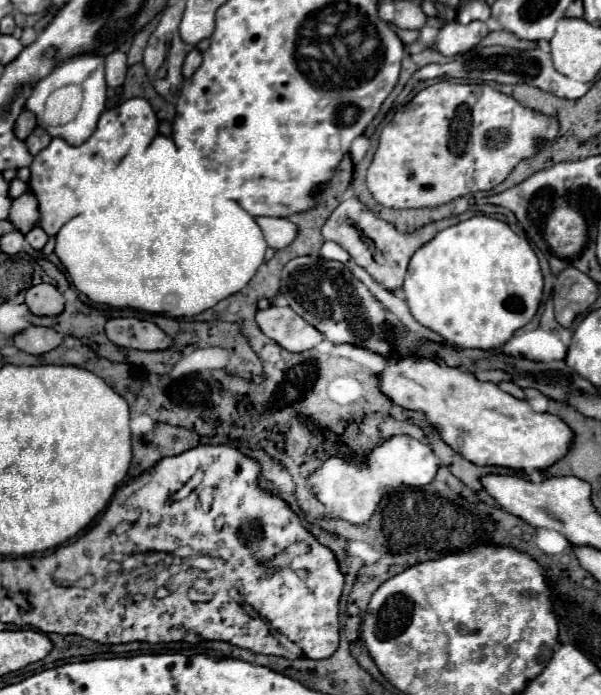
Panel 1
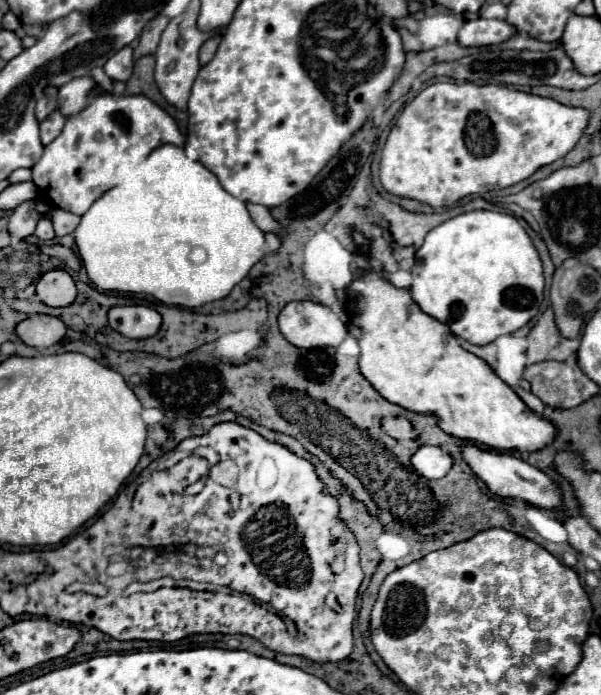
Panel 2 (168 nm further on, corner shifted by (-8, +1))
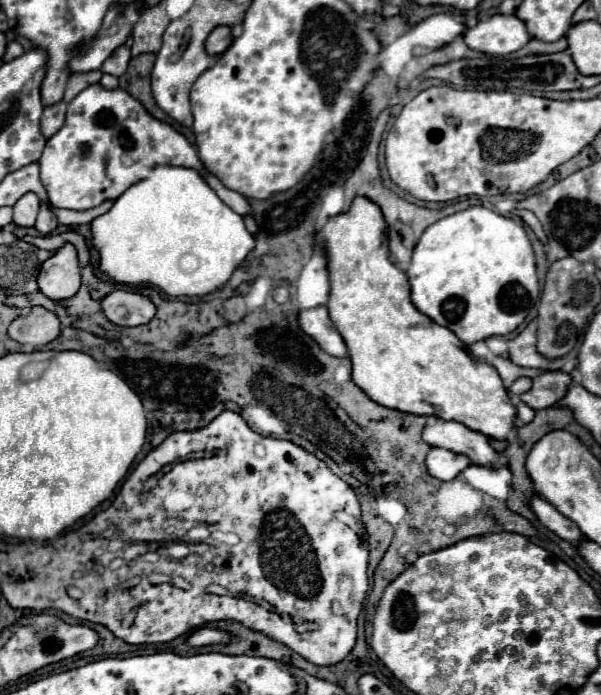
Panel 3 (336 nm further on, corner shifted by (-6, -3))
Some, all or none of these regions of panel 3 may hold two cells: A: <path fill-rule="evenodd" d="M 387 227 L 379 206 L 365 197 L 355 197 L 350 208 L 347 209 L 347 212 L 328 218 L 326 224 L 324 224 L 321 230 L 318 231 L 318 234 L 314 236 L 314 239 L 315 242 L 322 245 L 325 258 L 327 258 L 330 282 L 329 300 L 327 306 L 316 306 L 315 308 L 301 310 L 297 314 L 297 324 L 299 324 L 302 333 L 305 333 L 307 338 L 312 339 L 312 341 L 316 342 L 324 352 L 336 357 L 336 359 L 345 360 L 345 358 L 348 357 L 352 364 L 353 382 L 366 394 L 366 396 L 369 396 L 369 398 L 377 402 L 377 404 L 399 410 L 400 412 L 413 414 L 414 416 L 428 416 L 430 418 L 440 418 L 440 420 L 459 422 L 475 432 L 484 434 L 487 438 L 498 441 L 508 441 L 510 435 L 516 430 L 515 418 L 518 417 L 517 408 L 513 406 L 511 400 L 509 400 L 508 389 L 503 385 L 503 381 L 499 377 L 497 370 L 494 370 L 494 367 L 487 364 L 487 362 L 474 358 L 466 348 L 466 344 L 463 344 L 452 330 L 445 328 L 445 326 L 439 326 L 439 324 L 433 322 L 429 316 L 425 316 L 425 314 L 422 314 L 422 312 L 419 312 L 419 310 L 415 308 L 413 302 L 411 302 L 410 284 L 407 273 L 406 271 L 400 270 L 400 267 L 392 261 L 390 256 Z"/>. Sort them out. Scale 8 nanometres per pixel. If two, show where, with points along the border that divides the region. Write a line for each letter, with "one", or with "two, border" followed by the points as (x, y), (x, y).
A: two, border (326, 306), (328, 316), (347, 348), (348, 356)

